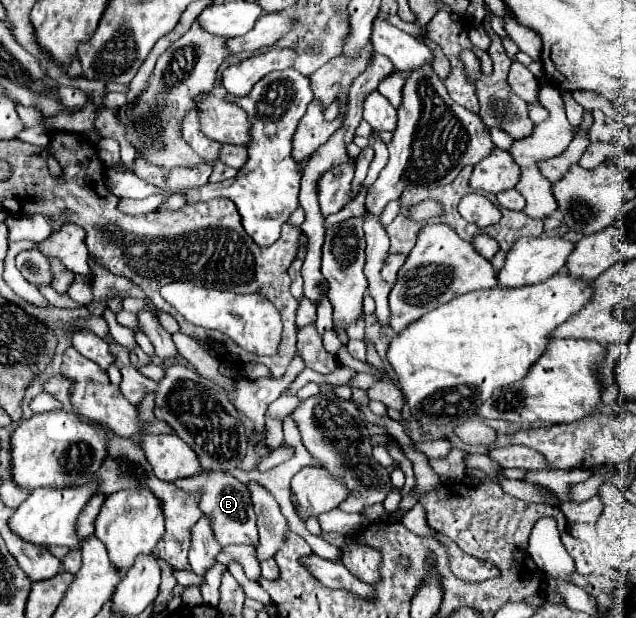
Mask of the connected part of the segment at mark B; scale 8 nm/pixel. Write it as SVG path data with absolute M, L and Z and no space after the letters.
M201 472L193 478L181 478L175 484L189 494L199 494L199 508L207 518L211 518L211 528L215 530L215 538L221 546L227 546L227 544L253 544L253 546L257 546L259 544L249 488L243 482L239 482L233 474Z

